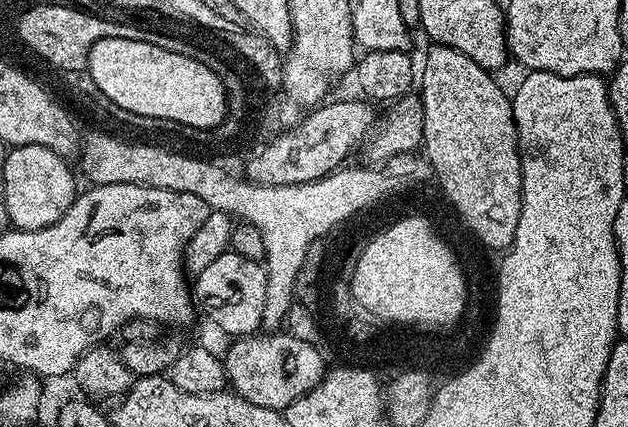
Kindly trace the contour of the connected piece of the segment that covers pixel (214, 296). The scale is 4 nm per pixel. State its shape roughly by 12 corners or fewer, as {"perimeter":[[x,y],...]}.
{"perimeter":[[225,253],[193,282],[219,330],[251,336],[263,325],[263,262]]}

